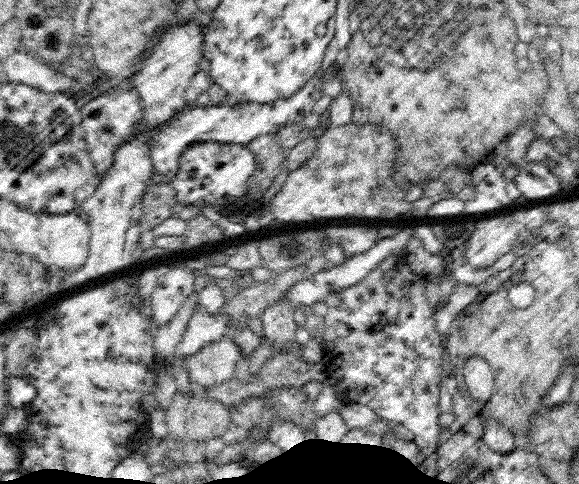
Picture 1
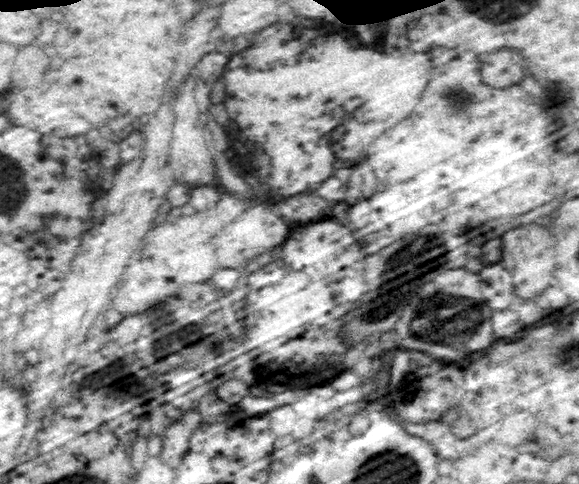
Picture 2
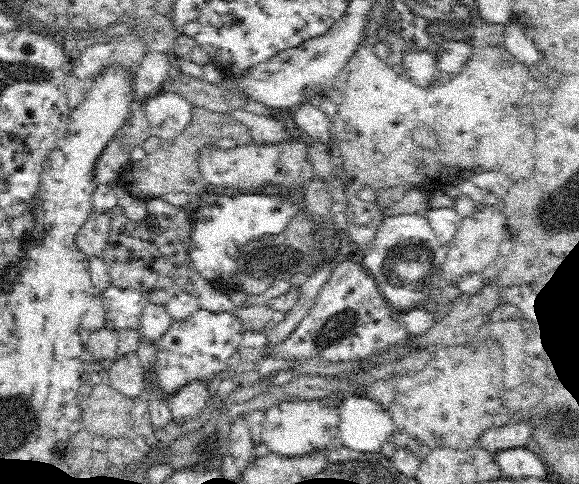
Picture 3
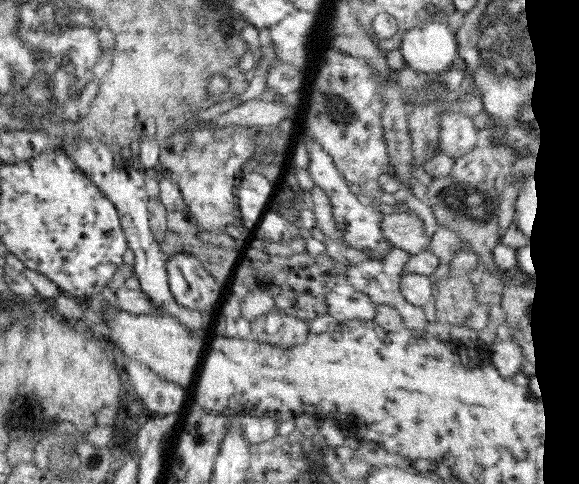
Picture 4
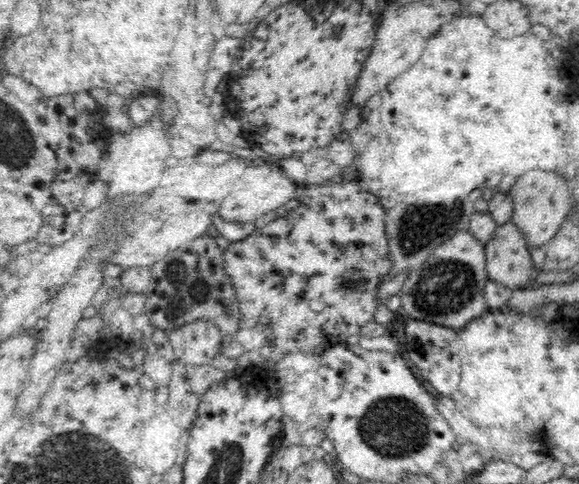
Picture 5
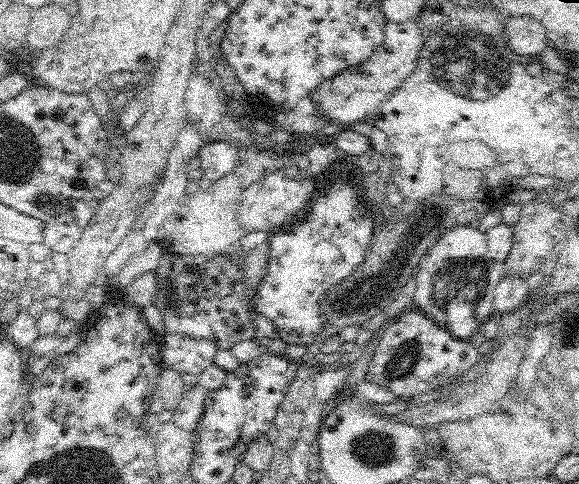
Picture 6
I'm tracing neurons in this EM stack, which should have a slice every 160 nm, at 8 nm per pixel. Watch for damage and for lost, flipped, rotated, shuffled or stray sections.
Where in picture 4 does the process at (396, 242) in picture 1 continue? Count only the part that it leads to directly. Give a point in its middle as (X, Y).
(360, 223)

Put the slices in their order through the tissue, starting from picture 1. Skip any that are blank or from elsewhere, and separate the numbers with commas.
1, 4, 3, 6, 2, 5

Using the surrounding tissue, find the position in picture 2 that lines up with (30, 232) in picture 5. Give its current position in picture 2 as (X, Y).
(17, 280)

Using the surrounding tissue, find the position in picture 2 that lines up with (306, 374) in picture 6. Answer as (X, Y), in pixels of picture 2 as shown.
(304, 412)

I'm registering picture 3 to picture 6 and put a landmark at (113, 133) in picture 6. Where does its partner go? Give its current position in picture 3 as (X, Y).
(73, 73)

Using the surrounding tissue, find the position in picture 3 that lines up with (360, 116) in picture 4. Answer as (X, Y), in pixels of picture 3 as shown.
(317, 354)

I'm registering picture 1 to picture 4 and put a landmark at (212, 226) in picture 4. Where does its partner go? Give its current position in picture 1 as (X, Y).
(264, 194)

